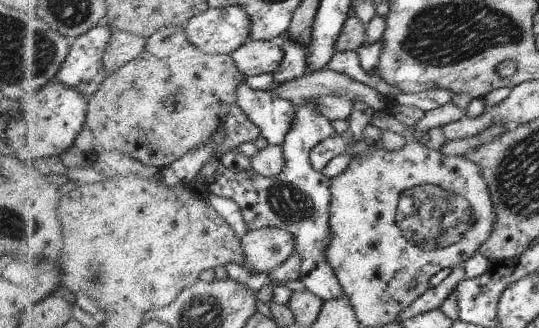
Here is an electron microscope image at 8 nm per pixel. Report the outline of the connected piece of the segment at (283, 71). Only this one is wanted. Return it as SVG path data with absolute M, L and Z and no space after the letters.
M287 32L280 36L278 42L283 46L284 59L280 67L273 73L273 83L282 85L282 83L290 83L307 73L307 48L302 45L302 41L292 39L290 33Z

